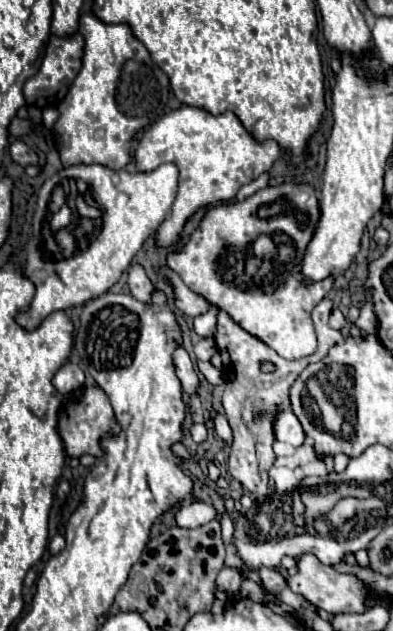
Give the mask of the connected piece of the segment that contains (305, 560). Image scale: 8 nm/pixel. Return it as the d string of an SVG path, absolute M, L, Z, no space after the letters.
M303 554L297 560L297 574L287 578L289 588L295 594L301 594L307 602L311 602L317 608L323 608L329 614L349 614L349 612L365 612L365 602L363 602L363 586L359 582L359 578L349 576L349 574L339 574L335 572L331 566L321 564L317 560L317 556L311 554Z

